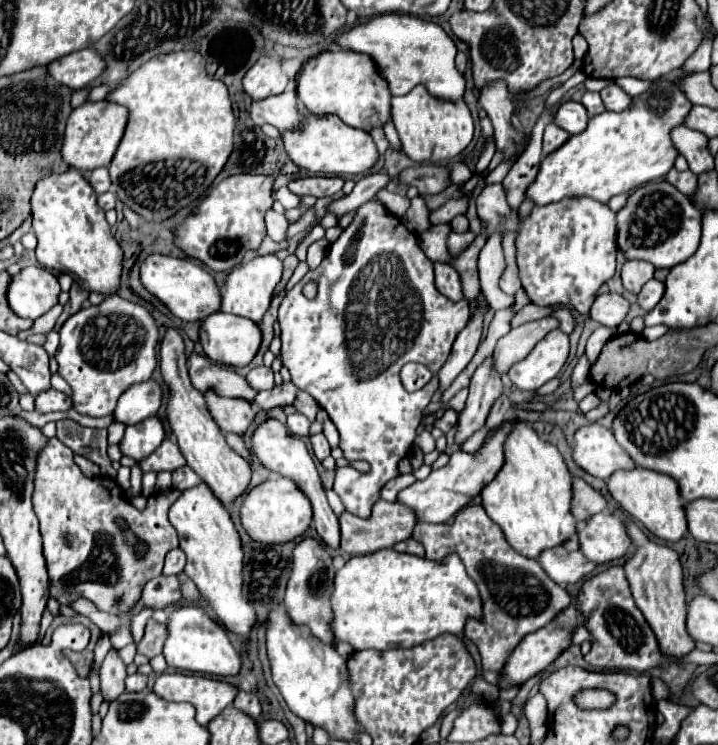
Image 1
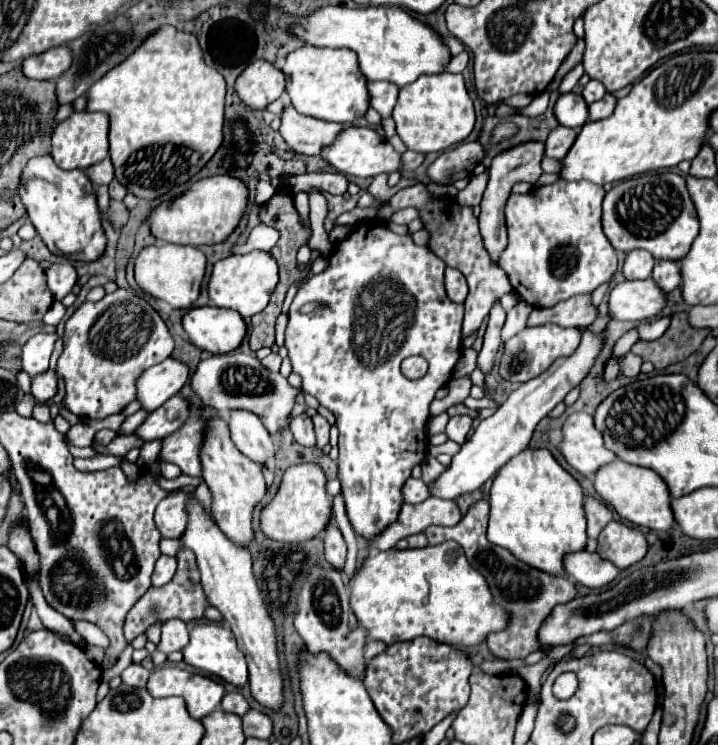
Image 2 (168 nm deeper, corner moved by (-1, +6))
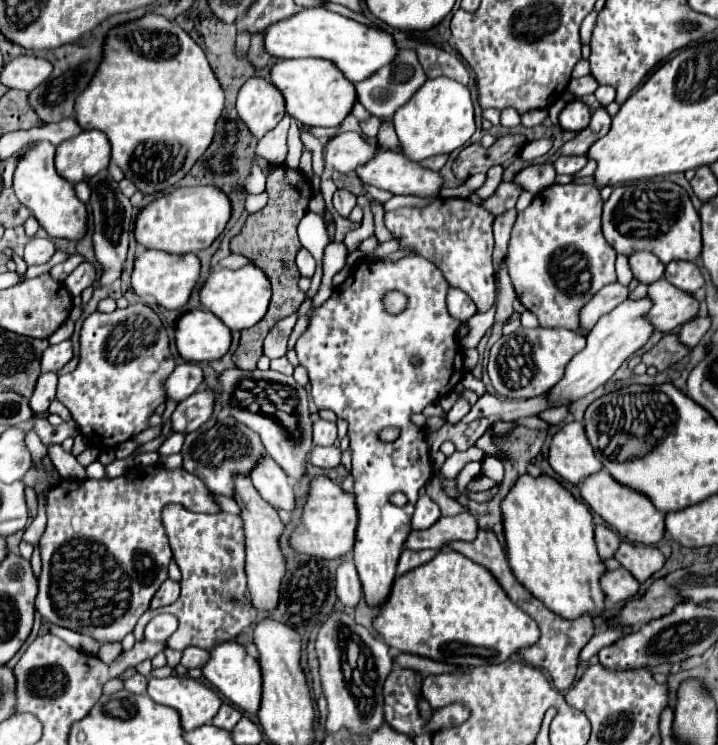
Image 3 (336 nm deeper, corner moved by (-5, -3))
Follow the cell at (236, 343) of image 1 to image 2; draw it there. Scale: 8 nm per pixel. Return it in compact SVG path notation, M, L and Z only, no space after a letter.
M216 305L190 309L184 315L182 325L190 343L208 353L230 353L238 349L248 331L240 313Z

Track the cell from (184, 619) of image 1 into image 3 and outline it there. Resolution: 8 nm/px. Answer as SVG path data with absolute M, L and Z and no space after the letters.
M222 642L222 646L210 652L210 660L202 668L202 672L204 672L204 678L212 686L216 686L216 690L236 708L242 708L242 712L246 714L258 712L260 700L262 700L262 670L260 670L260 664L252 660L252 656L248 656L244 646L240 646L238 642Z

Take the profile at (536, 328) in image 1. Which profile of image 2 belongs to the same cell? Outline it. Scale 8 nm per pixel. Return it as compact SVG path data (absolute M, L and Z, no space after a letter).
M590 295L586 297L572 297L566 301L560 301L554 307L532 309L526 327L544 325L544 323L556 323L560 327L588 327L596 319L596 307L590 305Z

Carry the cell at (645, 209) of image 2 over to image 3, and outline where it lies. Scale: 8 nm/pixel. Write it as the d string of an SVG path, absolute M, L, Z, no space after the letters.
M638 180L632 184L614 186L612 196L604 202L602 232L618 254L630 256L636 250L648 250L664 264L672 260L692 262L702 252L700 218L686 190L668 180Z

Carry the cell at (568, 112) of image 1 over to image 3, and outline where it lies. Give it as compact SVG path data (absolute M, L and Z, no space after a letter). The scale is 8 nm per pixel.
M572 100L560 112L560 126L570 132L580 132L590 124L590 108L582 100Z

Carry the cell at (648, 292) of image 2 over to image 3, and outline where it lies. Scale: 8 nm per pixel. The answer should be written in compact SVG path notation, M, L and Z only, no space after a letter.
M664 278L654 282L654 286L648 288L648 294L654 302L648 318L650 322L654 322L656 330L660 332L672 332L674 328L698 316L698 310L700 310L698 300L692 294L678 290Z

